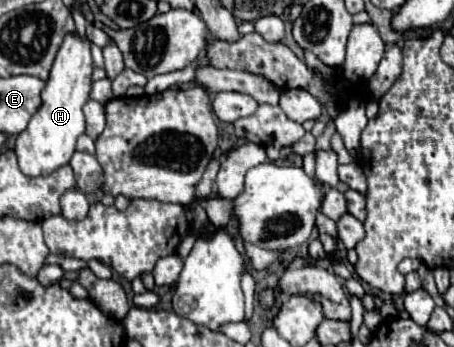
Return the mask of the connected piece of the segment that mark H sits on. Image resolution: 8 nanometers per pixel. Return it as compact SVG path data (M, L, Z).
M68 34L56 54L56 60L50 70L50 78L46 80L44 92L40 94L42 104L40 108L32 114L30 124L24 132L18 134L16 138L16 156L18 156L18 166L26 176L46 176L52 174L56 168L64 166L70 162L74 150L76 150L76 140L80 134L84 134L86 120L84 120L84 104L90 100L90 90L92 90L92 52L90 52L90 40L82 38L80 34Z

